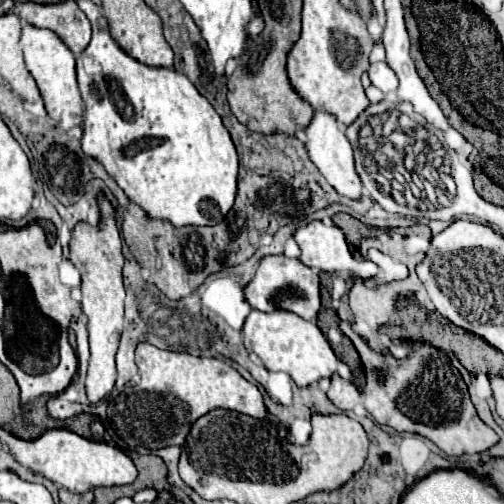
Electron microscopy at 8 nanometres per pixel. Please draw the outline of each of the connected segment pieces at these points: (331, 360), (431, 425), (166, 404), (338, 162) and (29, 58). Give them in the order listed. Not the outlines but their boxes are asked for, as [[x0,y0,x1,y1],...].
[[242,309,338,387],[328,321,498,455],[112,343,266,449],[304,109,362,199],[20,23,84,131]]

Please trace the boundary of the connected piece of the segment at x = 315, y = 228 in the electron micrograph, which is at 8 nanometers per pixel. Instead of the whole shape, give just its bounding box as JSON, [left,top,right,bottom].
[294,221,378,279]

